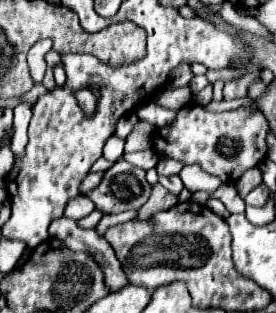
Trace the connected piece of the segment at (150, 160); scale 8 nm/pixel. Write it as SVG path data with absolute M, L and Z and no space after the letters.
M152 149L142 151L142 155L124 155L124 159L126 159L126 161L132 161L132 165L134 165L134 163L140 165L142 169L152 169L152 167L156 167L156 163L158 163L158 155L156 155Z

